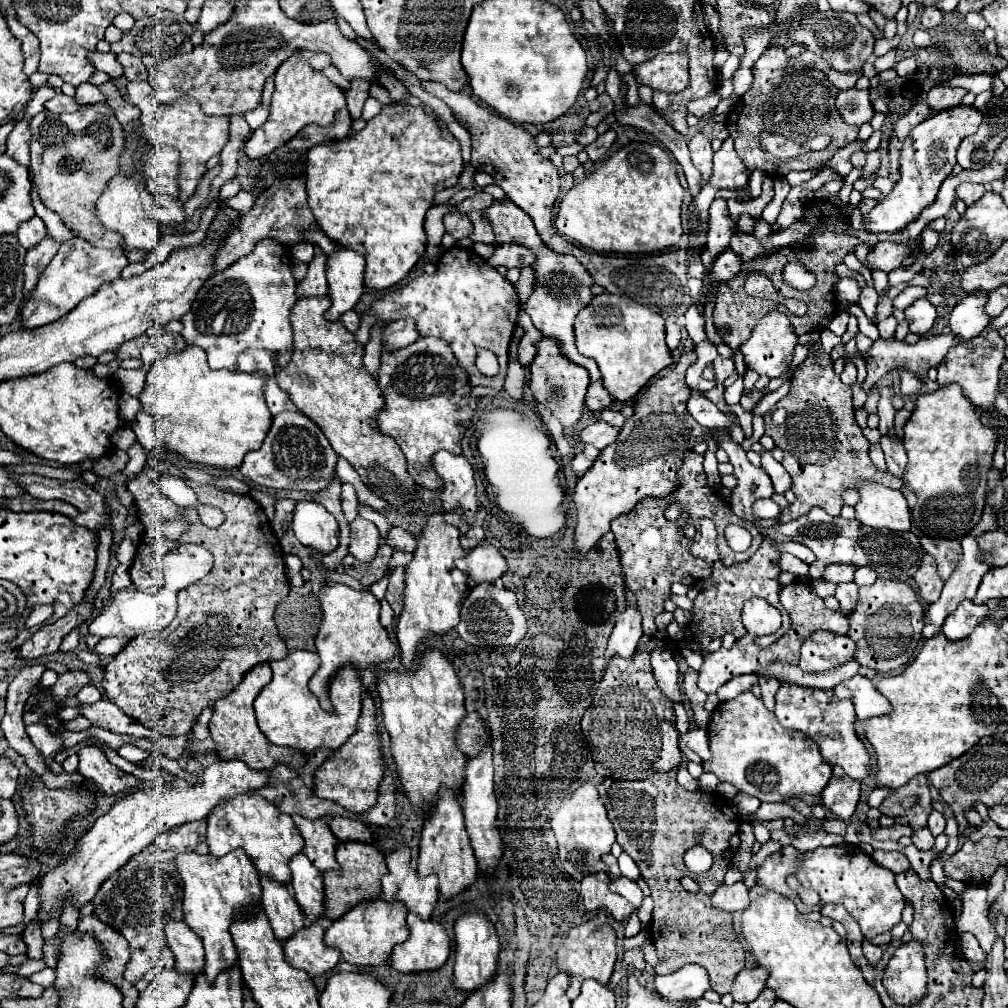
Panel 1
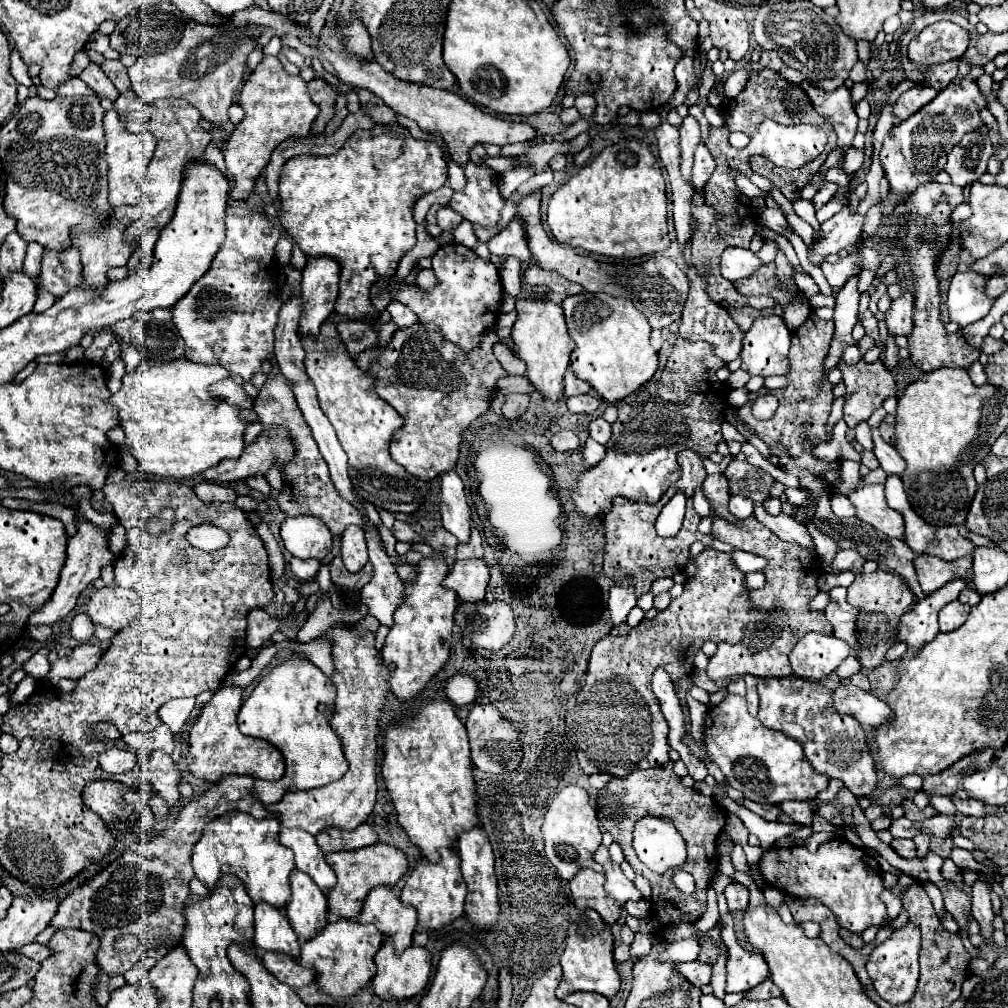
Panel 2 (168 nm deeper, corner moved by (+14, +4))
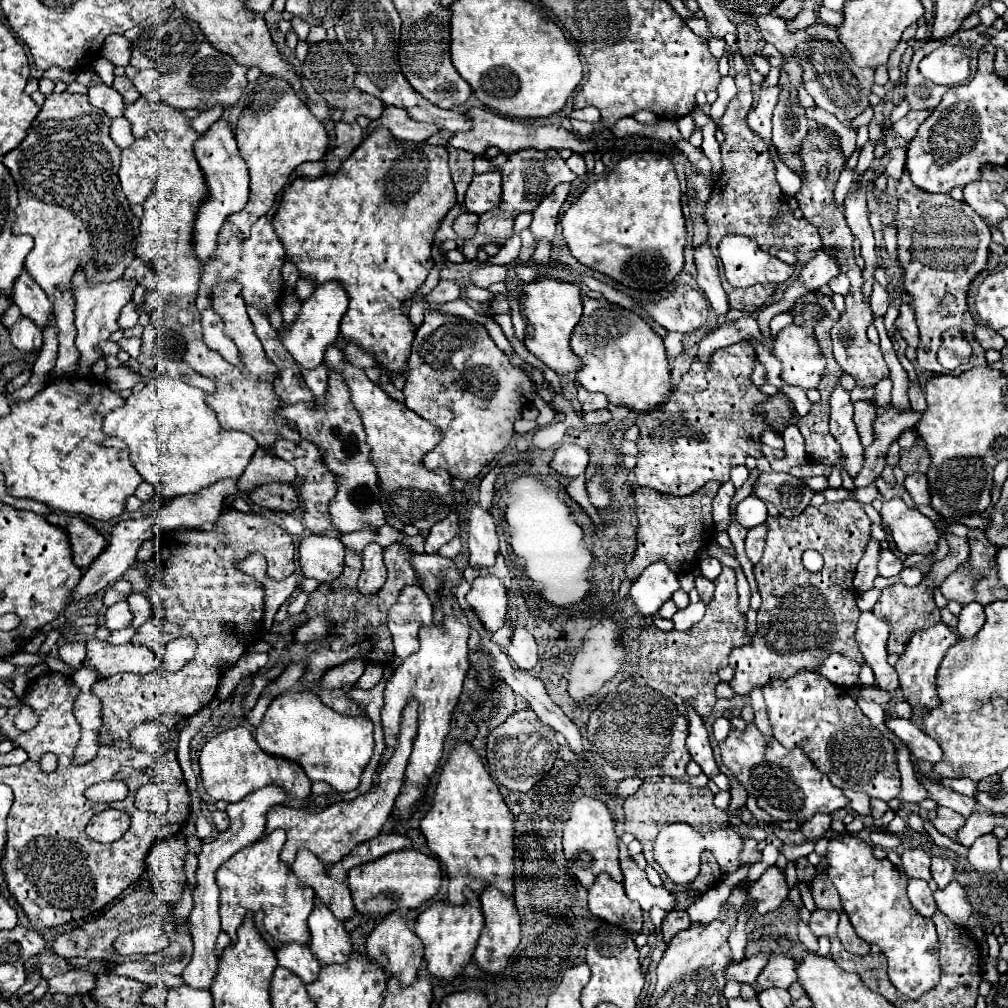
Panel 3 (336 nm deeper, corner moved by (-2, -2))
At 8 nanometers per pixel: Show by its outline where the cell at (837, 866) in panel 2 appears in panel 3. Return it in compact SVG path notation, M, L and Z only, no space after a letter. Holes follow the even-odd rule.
M840 835L840 837L830 839L830 843L828 843L828 863L830 863L830 867L828 867L826 873L828 873L834 887L840 893L842 907L848 913L850 923L854 925L856 933L864 941L876 943L880 947L880 951L886 955L888 975L890 975L890 981L896 985L896 989L910 999L916 999L924 991L930 991L932 985L936 985L936 981L940 979L938 935L936 935L936 927L934 927L932 919L926 919L926 917L918 915L918 911L910 905L908 895L906 895L906 885L908 885L906 877L900 875L898 867L894 863L890 863L890 859L876 859L872 855L872 847L856 835Z

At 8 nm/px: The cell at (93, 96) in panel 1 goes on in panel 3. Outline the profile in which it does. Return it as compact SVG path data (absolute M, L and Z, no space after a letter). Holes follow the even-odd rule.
M118 117L118 119L112 121L112 125L110 125L110 137L112 137L112 141L120 149L126 149L126 147L130 147L136 141L134 135L132 135L132 131L130 131L130 123L124 117Z

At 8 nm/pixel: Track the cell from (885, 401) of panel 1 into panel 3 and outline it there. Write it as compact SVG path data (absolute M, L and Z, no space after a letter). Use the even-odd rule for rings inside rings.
M912 473L906 477L906 485L908 493L912 495L912 499L918 505L930 505L930 489L928 489L928 479L922 473Z

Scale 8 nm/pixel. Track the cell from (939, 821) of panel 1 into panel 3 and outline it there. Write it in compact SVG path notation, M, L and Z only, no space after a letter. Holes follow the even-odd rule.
M932 857L932 879L938 883L938 889L944 889L954 879L954 867L944 857Z

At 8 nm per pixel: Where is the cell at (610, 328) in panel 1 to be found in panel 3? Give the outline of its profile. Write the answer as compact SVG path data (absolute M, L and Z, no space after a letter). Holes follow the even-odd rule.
M584 297L582 303L584 303L584 313L580 323L574 327L570 339L572 351L582 361L582 369L576 373L576 383L592 393L604 393L612 405L624 405L634 411L654 409L658 403L662 403L668 397L672 389L662 337L656 335L642 317L616 303L610 303L606 299L590 299L590 297Z

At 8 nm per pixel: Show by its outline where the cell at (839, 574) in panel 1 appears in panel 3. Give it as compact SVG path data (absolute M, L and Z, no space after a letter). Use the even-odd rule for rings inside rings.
M882 549L882 551L880 551L878 571L880 571L882 577L894 577L894 575L898 575L902 569L904 569L902 559L898 559L890 549Z

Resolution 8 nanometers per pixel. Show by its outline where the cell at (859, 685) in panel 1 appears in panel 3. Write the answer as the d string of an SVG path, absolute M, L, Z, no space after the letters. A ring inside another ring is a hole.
M890 717L886 727L890 731L894 731L908 745L908 749L912 749L910 753L916 755L918 759L928 761L932 765L942 761L940 745L932 737L928 737L914 721L906 721L906 719L900 719L900 717Z

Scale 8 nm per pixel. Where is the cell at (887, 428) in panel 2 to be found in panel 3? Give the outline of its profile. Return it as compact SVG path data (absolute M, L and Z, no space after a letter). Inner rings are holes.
M914 445L910 451L902 451L900 467L904 473L926 473L930 467L930 455Z

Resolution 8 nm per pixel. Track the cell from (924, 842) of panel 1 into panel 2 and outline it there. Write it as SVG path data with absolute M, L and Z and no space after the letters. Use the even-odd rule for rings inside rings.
M892 839L890 847L894 847L902 857L916 857L916 845L912 839Z

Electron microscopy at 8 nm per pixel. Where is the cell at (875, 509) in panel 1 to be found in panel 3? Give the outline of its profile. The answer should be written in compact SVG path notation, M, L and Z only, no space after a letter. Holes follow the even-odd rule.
M894 497L890 501L884 501L882 519L890 525L894 543L900 553L930 555L936 551L936 545L940 539L938 529L918 509L906 507L902 499Z

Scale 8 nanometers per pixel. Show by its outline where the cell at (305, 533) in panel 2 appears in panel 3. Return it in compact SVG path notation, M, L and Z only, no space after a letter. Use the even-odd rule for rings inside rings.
M310 535L300 543L300 567L304 577L312 577L318 583L332 583L342 575L344 569L344 545L340 539L330 539L324 535Z

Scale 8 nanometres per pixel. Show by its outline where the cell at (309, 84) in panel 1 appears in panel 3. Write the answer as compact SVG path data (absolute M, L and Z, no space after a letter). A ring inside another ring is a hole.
M258 79L242 97L242 113L236 123L236 141L242 159L250 167L250 199L240 213L228 217L246 233L262 215L270 211L276 195L286 187L294 169L306 161L320 161L328 149L328 133L316 115L306 107L294 89L282 79Z

